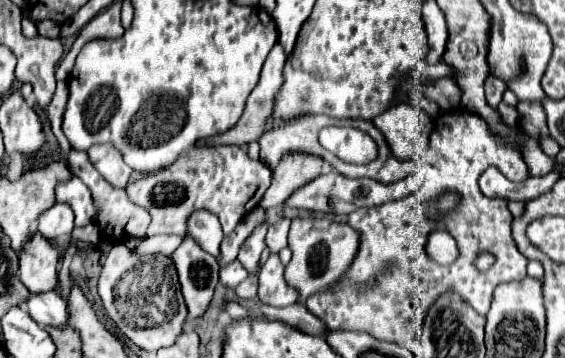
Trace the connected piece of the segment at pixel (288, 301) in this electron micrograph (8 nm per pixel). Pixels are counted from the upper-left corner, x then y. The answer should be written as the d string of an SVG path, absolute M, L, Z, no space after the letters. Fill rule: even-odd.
M271 254L269 260L259 270L259 292L257 298L275 308L285 308L297 302L299 292L291 288L283 276L283 264L279 262L277 254Z

